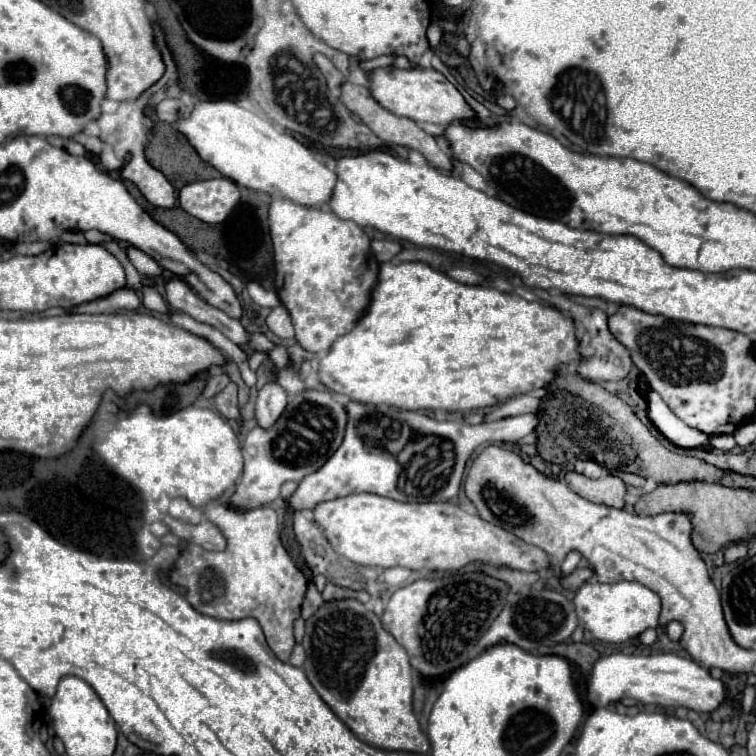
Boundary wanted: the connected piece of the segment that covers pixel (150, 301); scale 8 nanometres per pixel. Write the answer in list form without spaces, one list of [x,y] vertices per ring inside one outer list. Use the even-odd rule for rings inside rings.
[[[145,287],[145,289],[143,289],[143,305],[145,305],[149,311],[161,311],[161,313],[167,311],[163,297],[161,297],[153,287]]]

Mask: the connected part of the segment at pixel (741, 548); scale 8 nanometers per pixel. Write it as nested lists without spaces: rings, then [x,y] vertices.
[[[737,541],[737,543],[731,543],[727,549],[725,549],[725,561],[727,563],[733,563],[741,557],[747,555],[747,541]]]

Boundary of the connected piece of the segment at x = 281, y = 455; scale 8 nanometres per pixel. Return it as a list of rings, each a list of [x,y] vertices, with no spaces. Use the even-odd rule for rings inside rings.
[[[303,391],[297,395],[289,397],[289,405],[283,411],[283,415],[269,427],[253,427],[245,441],[243,441],[243,459],[245,459],[245,469],[241,475],[241,481],[237,483],[239,489],[235,489],[235,501],[239,501],[239,505],[269,505],[271,501],[275,501],[279,497],[279,489],[285,481],[301,481],[305,475],[317,471],[319,467],[325,465],[325,461],[335,453],[335,449],[341,445],[343,435],[345,435],[345,425],[347,425],[347,409],[343,399],[339,399],[335,393],[329,391]],[[319,415],[319,433],[309,425],[311,419],[317,419]]]

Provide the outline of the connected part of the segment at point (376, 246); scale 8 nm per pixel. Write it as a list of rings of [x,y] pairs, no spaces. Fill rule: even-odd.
[[[381,239],[381,241],[373,241],[371,243],[371,249],[373,249],[373,255],[379,263],[385,263],[385,261],[391,261],[399,251],[401,251],[401,245],[397,241],[391,241],[391,239]]]

